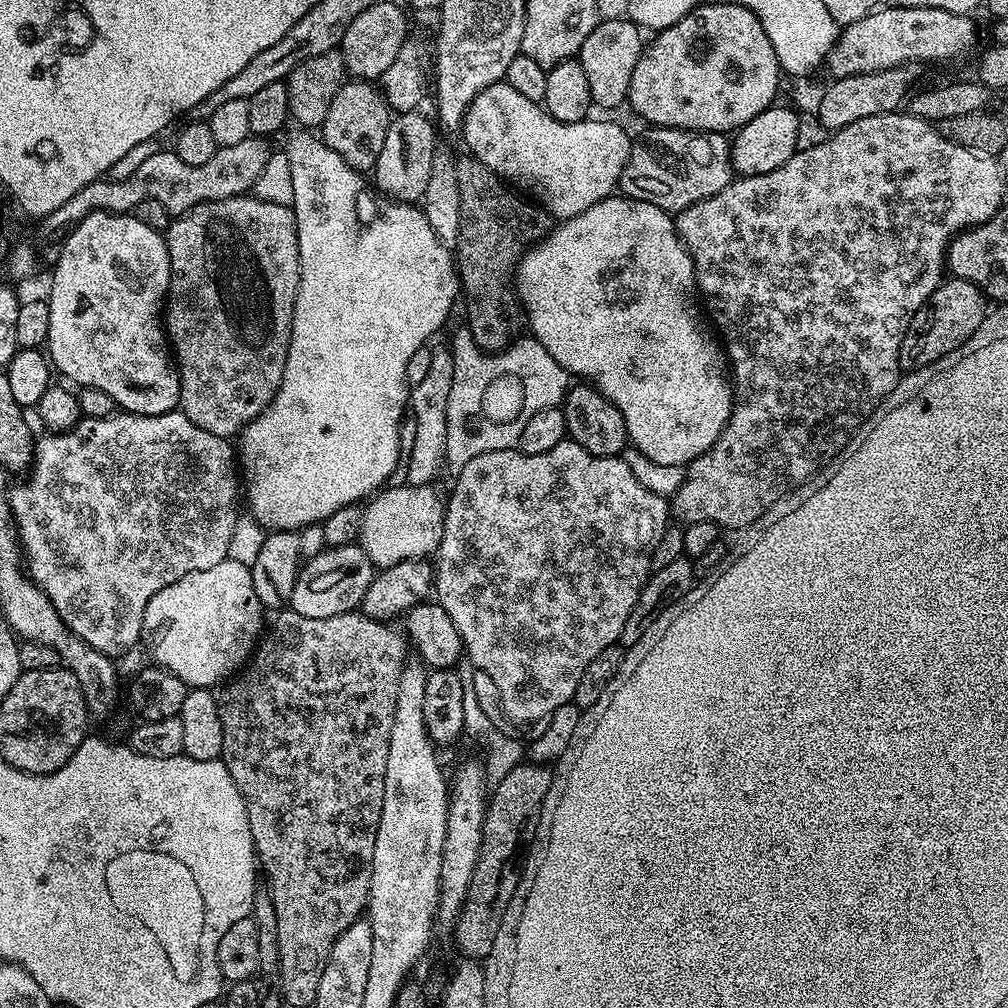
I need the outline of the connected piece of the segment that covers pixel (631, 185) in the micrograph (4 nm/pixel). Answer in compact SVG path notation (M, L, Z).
M689 128L647 129L641 140L637 139L630 150L630 158L620 175L619 191L630 200L645 200L665 212L678 213L694 202L702 202L731 184L734 179L732 171L732 145L723 132L692 132Z

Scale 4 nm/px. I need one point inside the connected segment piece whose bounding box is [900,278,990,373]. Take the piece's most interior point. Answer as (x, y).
(957, 308)

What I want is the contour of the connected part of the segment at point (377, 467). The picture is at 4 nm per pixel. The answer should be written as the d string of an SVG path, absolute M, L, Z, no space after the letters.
M296 130L292 137L288 140L288 145L283 149L286 158L290 158L290 175L294 181L294 198L292 199L291 209L296 216L296 229L298 230L298 258L300 259L300 285L298 286L298 294L296 295L296 305L294 306L294 314L292 315L292 337L290 338L290 346L288 347L288 357L286 358L286 370L282 374L282 382L280 388L276 392L276 396L266 406L266 410L262 414L258 414L258 418L254 418L243 432L238 437L238 464L242 469L242 488L246 493L246 504L252 507L250 516L257 523L263 525L268 530L301 530L311 524L323 524L326 518L330 518L330 514L334 514L334 510L342 510L342 506L350 506L351 504L360 504L367 501L373 494L381 491L389 483L388 480L392 476L392 471L396 468L396 463L400 460L400 419L406 416L406 409L409 407L409 389L410 385L406 378L406 362L410 362L410 358L414 355L414 350L425 347L429 343L428 339L443 326L448 320L448 315L452 312L452 307L456 304L456 295L459 297L462 292L462 285L456 267L456 261L453 253L450 251L449 245L443 244L436 235L434 230L430 230L430 222L426 222L423 211L415 203L412 202L390 202L389 197L381 194L371 183L366 181L365 173L356 172L349 168L348 164L339 156L334 154L334 150L330 150L330 146L324 144L323 139L319 135L313 134L308 130Z

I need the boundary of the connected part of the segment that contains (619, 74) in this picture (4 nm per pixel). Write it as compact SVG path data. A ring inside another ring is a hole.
M627 18L621 20L601 19L590 30L586 42L582 42L578 57L582 70L586 70L586 79L590 81L590 94L593 105L599 108L616 108L627 101L630 90L630 78L634 78L634 66L646 47L645 37L640 25Z

